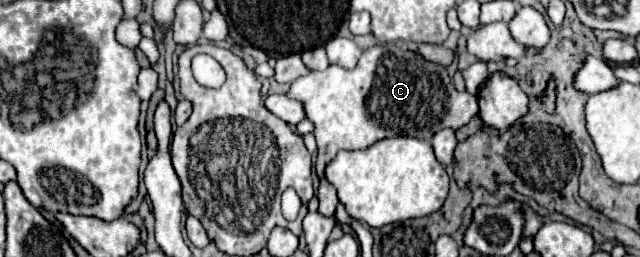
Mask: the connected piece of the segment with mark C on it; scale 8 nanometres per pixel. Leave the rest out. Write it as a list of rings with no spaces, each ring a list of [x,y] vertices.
[[[382,44],[364,50],[352,70],[332,64],[324,72],[308,72],[290,84],[286,94],[304,104],[306,118],[314,124],[318,142],[316,174],[320,178],[316,196],[320,200],[318,210],[324,216],[334,216],[338,204],[336,188],[328,184],[324,168],[340,150],[364,150],[392,136],[430,140],[438,130],[462,128],[478,114],[478,100],[468,92],[458,92],[444,66],[426,62],[420,54],[398,44]]]

